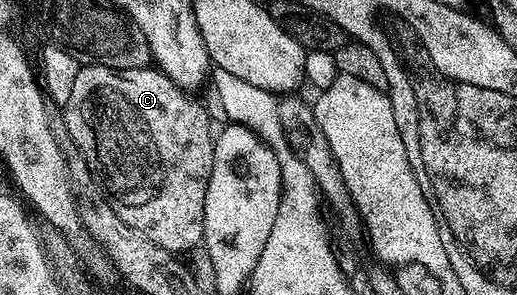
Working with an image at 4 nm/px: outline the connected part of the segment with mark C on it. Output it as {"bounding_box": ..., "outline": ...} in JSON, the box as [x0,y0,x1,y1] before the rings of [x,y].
{"bounding_box":[62,65,214,255],"outline":[[[85,65],[78,71],[74,78],[74,88],[70,99],[62,107],[64,125],[68,129],[67,140],[73,141],[81,155],[86,159],[92,174],[100,182],[105,197],[108,198],[110,207],[122,219],[122,223],[130,223],[134,231],[142,231],[142,235],[150,235],[158,247],[166,247],[166,251],[177,255],[184,255],[187,249],[199,246],[204,239],[204,208],[206,207],[206,187],[210,183],[210,175],[214,167],[214,128],[208,113],[195,101],[191,92],[185,91],[179,85],[175,85],[159,68],[147,69],[111,69],[105,65]]]}

